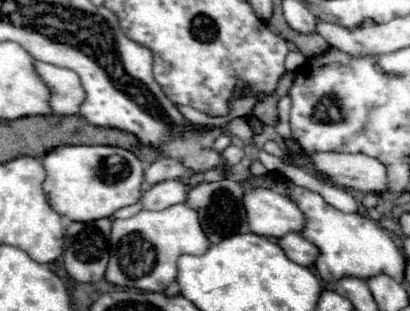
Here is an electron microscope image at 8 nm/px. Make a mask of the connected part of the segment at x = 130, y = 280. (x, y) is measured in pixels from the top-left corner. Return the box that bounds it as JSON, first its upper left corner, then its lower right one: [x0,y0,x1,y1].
[105,204,209,292]

